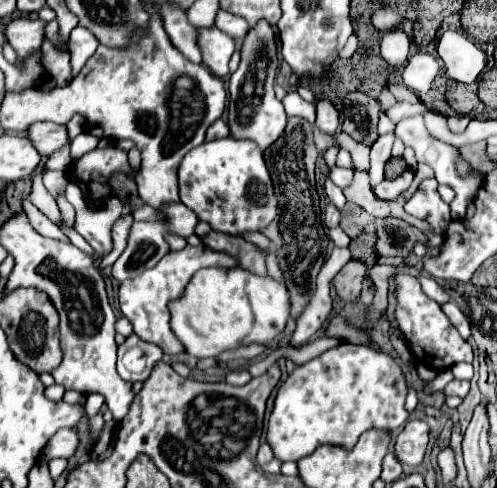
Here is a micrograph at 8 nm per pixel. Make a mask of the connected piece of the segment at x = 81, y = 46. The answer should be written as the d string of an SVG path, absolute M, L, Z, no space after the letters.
M73 29L71 37L69 37L69 53L71 53L71 67L73 67L73 77L77 77L77 73L81 71L81 67L85 65L85 61L95 53L97 49L97 39L93 37L93 33L89 31L79 31Z

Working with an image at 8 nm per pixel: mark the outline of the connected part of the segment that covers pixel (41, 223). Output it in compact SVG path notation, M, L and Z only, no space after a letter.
M23 199L23 211L27 213L29 223L33 225L33 229L37 229L41 235L53 237L53 239L61 239L61 241L69 241L69 239L61 233L61 229L59 229L53 221L49 221L29 199Z

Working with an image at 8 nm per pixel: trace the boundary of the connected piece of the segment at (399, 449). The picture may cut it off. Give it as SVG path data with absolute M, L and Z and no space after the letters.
M407 423L399 433L395 443L395 453L399 461L415 467L423 461L425 449L429 441L429 425L427 423Z

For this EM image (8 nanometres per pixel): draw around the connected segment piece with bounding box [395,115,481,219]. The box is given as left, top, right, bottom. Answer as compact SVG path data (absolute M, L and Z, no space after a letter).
M411 115L411 117L401 119L401 121L395 125L395 135L397 135L405 145L413 147L417 163L425 163L425 165L433 167L435 179L437 179L439 183L445 183L445 185L449 185L449 187L455 189L457 197L451 201L451 215L453 215L453 219L465 219L467 199L469 199L469 197L475 197L475 193L477 193L477 189L479 189L479 185L481 185L481 179L479 179L479 177L467 177L467 179L459 177L459 173L457 173L457 169L455 169L455 161L457 161L457 157L459 157L459 149L457 149L457 147L451 147L451 145L447 145L447 143L443 143L443 141L439 141L439 139L435 139L435 137L431 137L431 135L427 133L427 129L425 129L423 115Z

